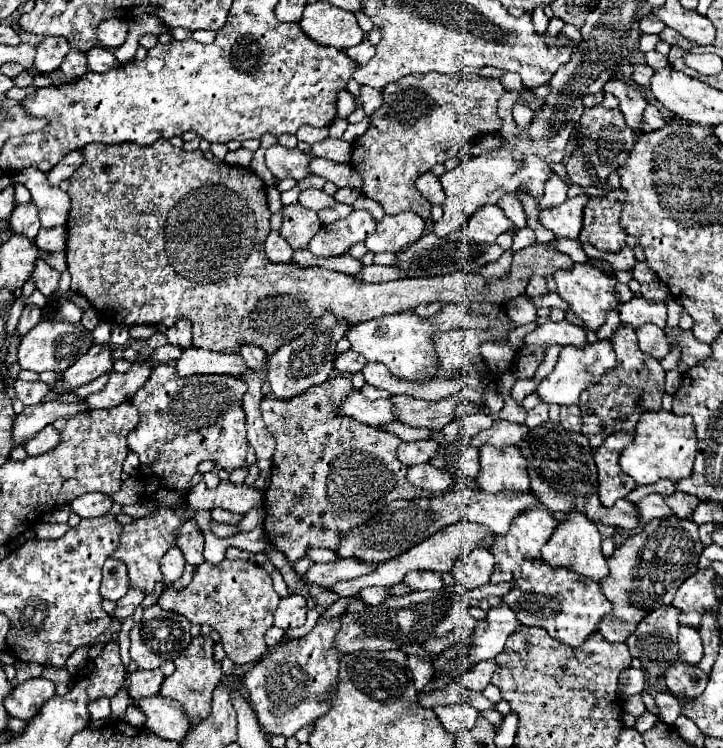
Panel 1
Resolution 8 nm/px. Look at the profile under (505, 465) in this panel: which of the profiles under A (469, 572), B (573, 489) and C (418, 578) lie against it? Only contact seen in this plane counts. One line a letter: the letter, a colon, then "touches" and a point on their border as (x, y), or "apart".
A: apart
B: touches (527, 466)
C: apart

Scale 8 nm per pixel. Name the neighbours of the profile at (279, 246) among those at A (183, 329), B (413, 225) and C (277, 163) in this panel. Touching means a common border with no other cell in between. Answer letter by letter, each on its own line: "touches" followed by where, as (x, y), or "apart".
A: apart
B: apart
C: apart

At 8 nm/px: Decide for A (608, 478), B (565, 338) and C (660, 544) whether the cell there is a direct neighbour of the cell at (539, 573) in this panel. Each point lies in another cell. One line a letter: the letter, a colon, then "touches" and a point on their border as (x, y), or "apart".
A: apart
B: apart
C: touches (608, 601)

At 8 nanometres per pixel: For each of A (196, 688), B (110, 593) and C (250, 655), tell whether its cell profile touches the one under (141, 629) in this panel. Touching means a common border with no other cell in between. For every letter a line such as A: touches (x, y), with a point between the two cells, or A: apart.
A: touches (184, 650)
B: apart
C: touches (175, 612)

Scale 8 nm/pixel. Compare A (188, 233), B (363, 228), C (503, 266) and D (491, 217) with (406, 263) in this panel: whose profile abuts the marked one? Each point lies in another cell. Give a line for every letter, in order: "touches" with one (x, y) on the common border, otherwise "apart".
A: touches (441, 274)
B: apart
C: touches (493, 261)
D: touches (504, 232)

